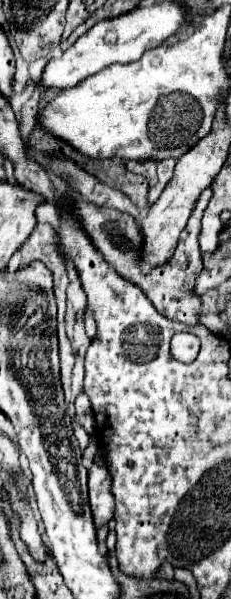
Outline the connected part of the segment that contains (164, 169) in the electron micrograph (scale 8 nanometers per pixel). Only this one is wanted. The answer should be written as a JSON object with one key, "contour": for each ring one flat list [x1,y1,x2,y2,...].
{"contour":[[167,158,167,160,161,160,161,162,157,164,158,183,149,191,149,207,155,203,169,180,171,180,173,170,175,170,175,164,177,164,175,158]]}

